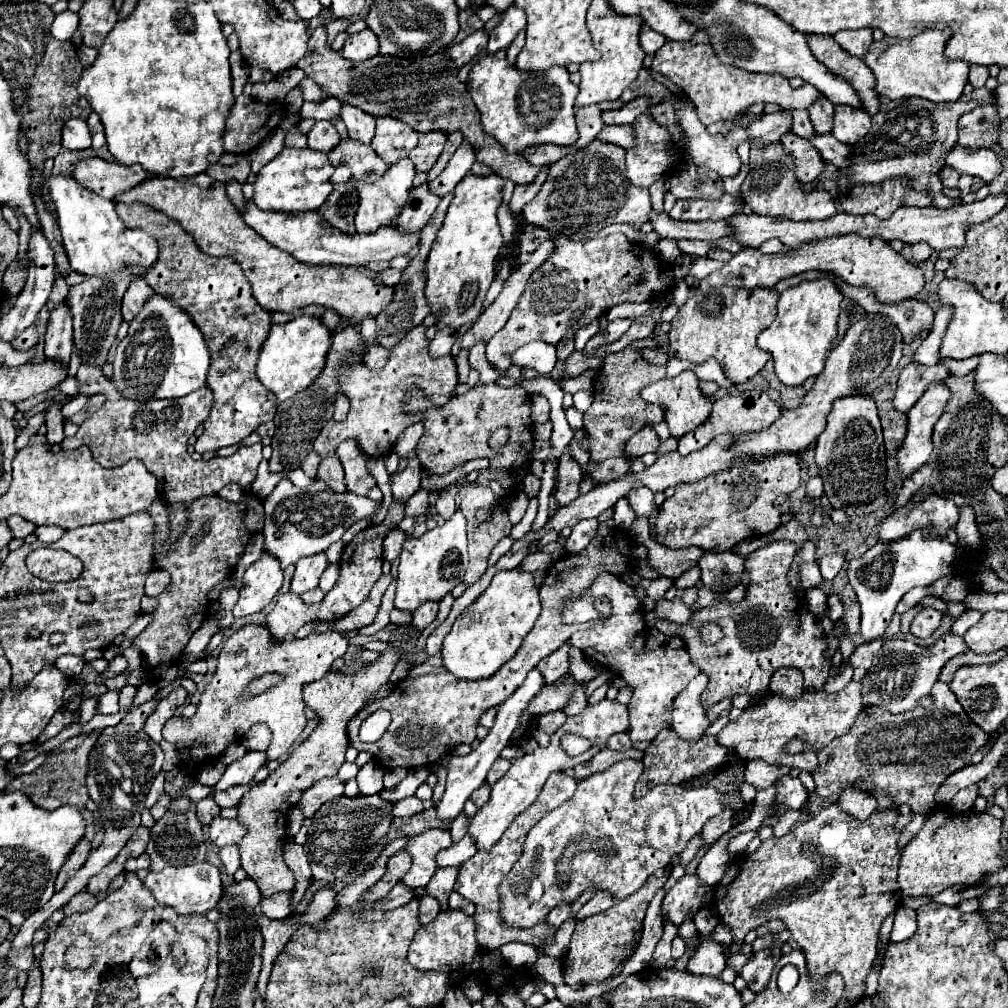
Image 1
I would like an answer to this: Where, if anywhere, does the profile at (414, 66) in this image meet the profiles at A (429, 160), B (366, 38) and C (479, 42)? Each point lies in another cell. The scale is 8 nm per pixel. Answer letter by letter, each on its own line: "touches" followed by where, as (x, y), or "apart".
A: touches (434, 131)
B: touches (356, 61)
C: touches (451, 60)

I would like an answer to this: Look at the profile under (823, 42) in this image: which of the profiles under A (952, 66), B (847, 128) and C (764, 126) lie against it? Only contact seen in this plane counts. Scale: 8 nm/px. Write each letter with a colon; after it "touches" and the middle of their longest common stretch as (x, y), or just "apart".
A: touches (873, 75)
B: touches (867, 112)
C: apart

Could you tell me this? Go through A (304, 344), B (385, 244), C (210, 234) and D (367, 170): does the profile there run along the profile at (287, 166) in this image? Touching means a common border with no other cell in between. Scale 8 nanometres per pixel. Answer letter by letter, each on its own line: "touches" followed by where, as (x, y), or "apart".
A: apart
B: touches (280, 212)
C: apart
D: touches (330, 161)

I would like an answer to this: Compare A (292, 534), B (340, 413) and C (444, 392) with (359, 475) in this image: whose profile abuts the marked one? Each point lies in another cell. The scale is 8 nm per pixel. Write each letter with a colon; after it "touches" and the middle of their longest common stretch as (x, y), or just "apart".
A: touches (355, 494)
B: apart
C: touches (356, 442)

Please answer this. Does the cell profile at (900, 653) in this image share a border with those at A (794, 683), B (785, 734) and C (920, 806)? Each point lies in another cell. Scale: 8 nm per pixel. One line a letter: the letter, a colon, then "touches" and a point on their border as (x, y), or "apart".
A: apart
B: touches (861, 693)
C: touches (902, 711)

